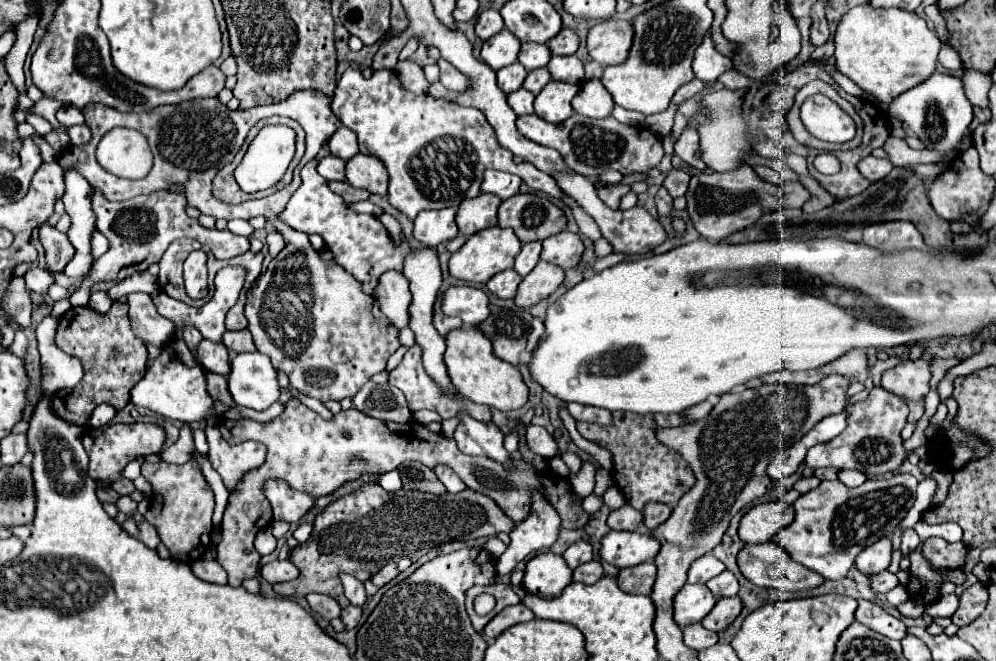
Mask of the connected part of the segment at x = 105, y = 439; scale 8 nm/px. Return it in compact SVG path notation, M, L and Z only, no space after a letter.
M114 423L108 425L106 429L88 429L88 435L84 437L84 449L88 451L90 463L88 463L88 475L94 481L110 479L116 481L120 471L124 469L126 463L130 463L136 455L148 455L148 453L158 453L162 443L164 443L164 431L158 425L148 425L148 423Z

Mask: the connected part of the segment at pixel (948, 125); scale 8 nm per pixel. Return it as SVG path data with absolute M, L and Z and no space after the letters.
M936 71L930 79L926 79L926 83L920 83L898 95L888 105L888 115L906 123L916 133L916 137L930 149L950 151L956 149L960 139L968 133L968 125L972 121L972 103L964 95L962 79Z

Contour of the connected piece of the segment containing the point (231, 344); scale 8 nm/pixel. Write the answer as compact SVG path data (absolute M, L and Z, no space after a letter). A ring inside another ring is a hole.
M242 329L242 331L236 331L236 333L226 331L224 337L222 337L222 343L224 343L228 349L236 351L236 353L256 351L256 347L254 347L254 343L252 343L252 335L250 335L248 329Z

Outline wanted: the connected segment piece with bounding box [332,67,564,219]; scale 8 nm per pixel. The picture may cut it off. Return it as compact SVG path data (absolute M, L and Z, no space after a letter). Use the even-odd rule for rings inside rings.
M350 67L344 71L340 77L334 97L332 97L332 111L336 113L338 121L346 125L348 129L358 133L360 139L360 153L364 155L374 155L378 157L390 175L390 187L388 187L388 199L390 203L414 219L422 209L440 209L440 207L458 207L462 199L472 199L480 195L480 183L482 183L482 173L486 169L500 169L508 173L518 173L524 183L528 183L534 191L542 191L550 195L552 199L564 203L564 193L556 185L556 181L536 169L532 163L524 161L516 165L512 161L512 153L504 147L498 145L496 133L486 121L486 117L472 107L460 107L456 103L448 103L444 99L434 99L432 95L414 95L412 91L404 89L400 79L396 77L394 71L374 71L370 79L364 79L360 69Z

